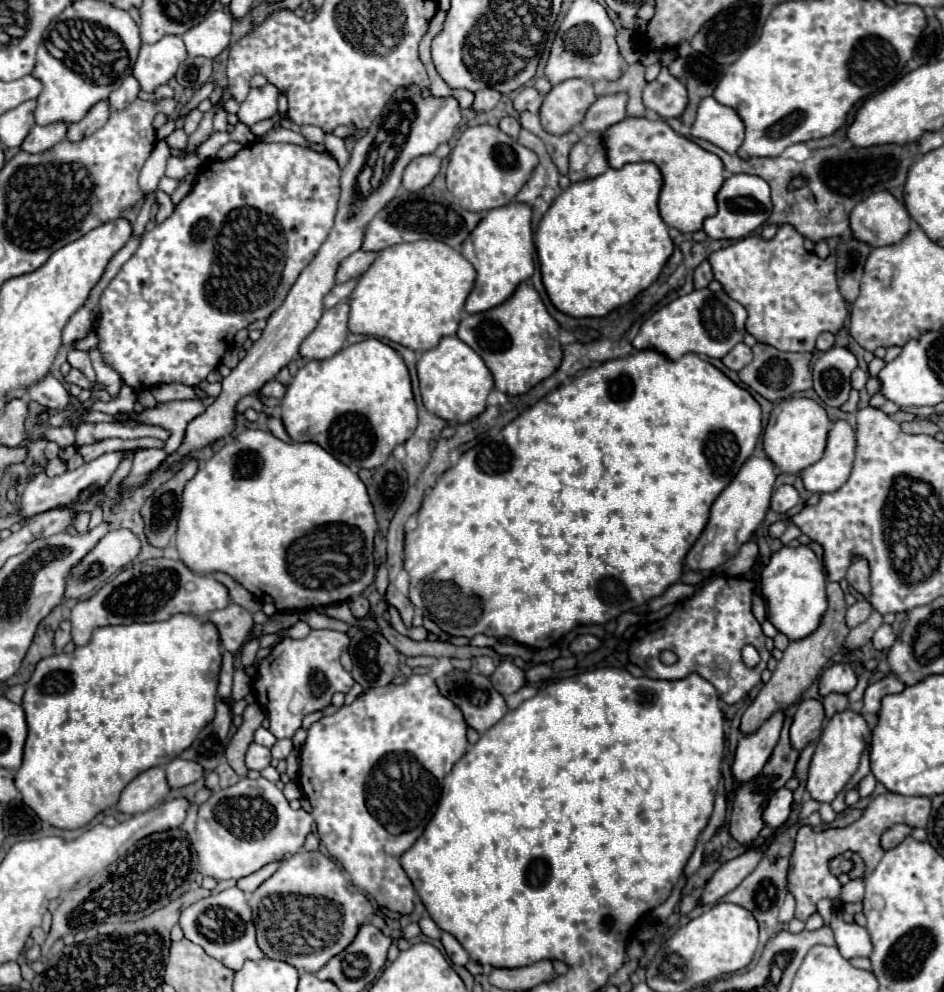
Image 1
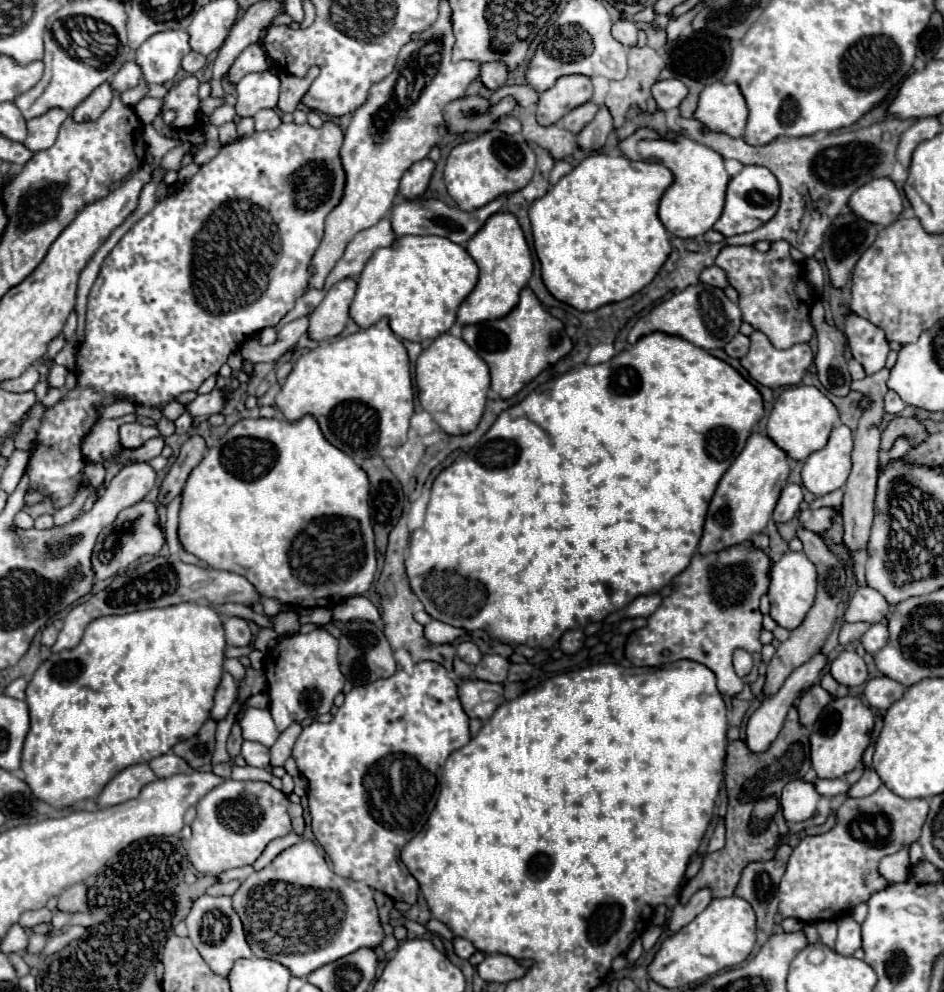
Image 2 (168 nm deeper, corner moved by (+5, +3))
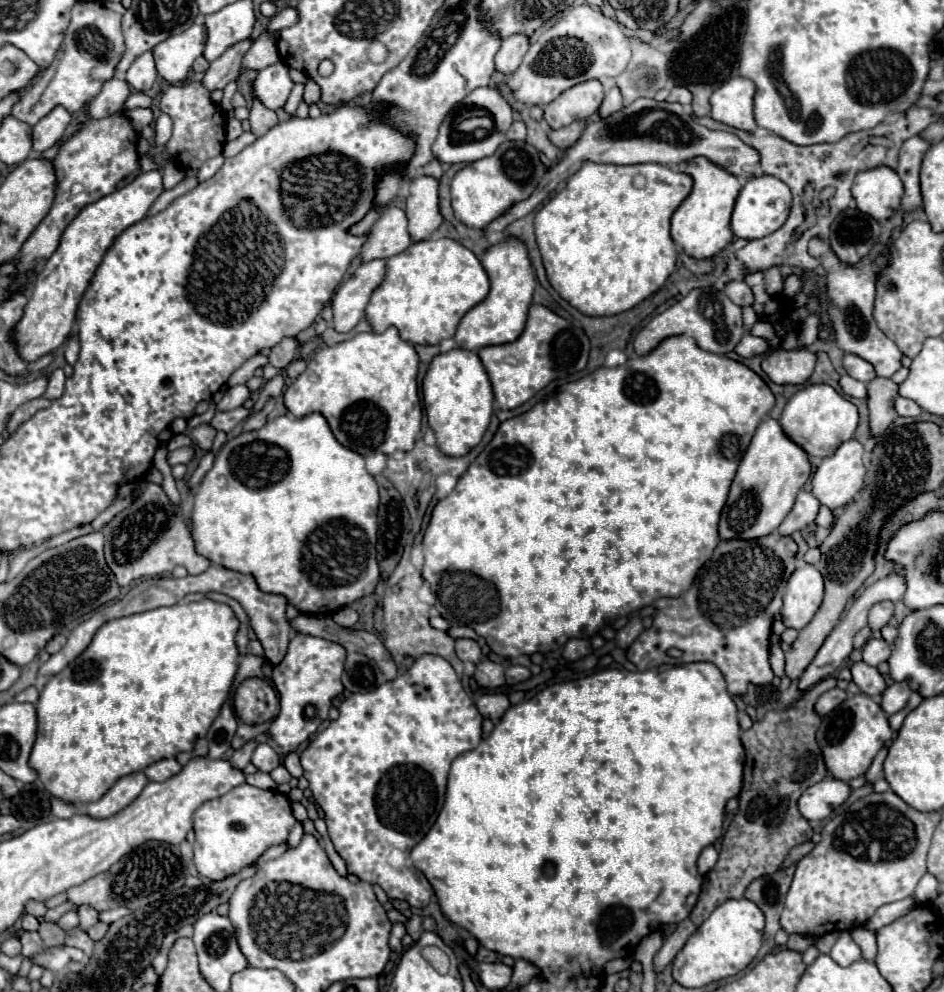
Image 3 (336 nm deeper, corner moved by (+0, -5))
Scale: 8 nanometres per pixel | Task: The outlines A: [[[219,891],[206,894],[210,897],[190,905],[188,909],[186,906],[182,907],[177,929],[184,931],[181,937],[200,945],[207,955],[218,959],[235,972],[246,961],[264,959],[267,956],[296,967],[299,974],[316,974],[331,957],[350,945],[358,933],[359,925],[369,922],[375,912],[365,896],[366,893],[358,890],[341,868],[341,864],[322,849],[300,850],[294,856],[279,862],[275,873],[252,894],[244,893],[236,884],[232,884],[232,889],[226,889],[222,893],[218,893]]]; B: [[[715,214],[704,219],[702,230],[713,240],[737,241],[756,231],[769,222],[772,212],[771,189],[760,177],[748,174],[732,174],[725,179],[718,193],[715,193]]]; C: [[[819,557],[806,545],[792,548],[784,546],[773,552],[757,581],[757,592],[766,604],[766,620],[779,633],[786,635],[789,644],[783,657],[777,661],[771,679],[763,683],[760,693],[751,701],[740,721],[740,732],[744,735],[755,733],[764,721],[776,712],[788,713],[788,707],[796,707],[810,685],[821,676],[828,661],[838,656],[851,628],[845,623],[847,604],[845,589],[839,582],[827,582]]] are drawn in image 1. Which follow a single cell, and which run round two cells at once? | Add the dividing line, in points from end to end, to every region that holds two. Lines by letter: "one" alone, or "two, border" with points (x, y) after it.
A: two, border (248, 895), (248, 903), (256, 931), (256, 942), (266, 955)
B: one
C: two, border (827, 582), (825, 584), (827, 608), (817, 628), (806, 636), (789, 642)

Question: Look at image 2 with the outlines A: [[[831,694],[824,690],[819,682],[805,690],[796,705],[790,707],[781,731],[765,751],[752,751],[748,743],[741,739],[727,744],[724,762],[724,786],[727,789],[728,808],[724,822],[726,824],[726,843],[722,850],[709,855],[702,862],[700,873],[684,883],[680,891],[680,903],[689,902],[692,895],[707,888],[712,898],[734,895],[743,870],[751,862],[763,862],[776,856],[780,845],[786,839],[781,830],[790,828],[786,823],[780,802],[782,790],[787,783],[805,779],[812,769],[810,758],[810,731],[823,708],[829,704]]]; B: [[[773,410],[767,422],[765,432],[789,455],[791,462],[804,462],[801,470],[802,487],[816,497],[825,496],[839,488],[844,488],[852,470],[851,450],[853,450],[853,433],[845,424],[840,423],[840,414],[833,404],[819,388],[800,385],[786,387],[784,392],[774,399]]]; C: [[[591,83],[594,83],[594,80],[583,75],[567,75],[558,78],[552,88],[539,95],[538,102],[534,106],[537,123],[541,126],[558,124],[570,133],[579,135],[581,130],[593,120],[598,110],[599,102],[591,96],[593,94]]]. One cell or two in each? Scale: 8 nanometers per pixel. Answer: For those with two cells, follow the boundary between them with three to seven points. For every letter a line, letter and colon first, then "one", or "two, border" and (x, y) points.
A: two, border (796, 705), (799, 721), (810, 728)
B: two, border (840, 423), (830, 431), (826, 443), (820, 449), (810, 453), (802, 461)
C: two, border (593, 100), (569, 110), (558, 123)

